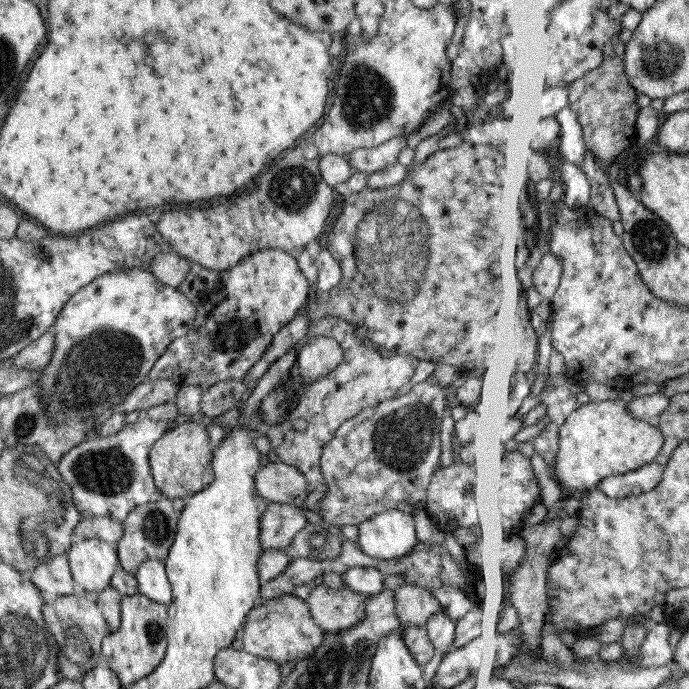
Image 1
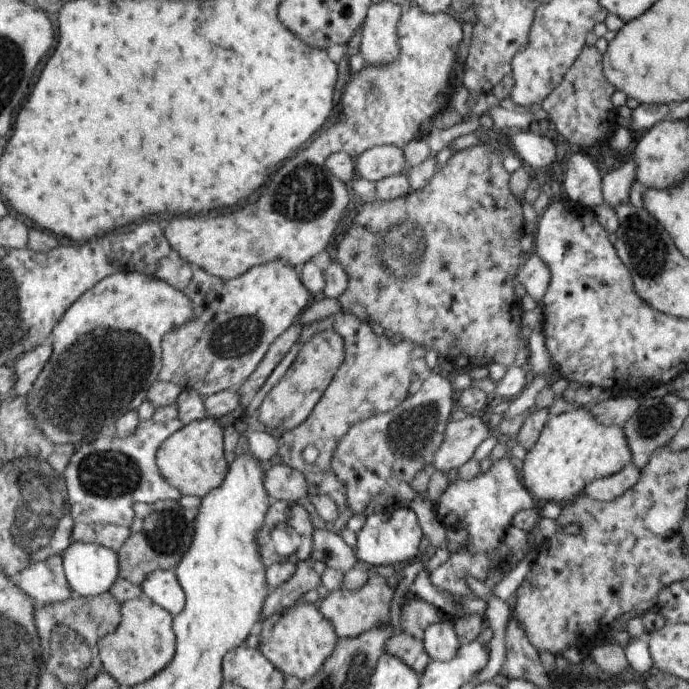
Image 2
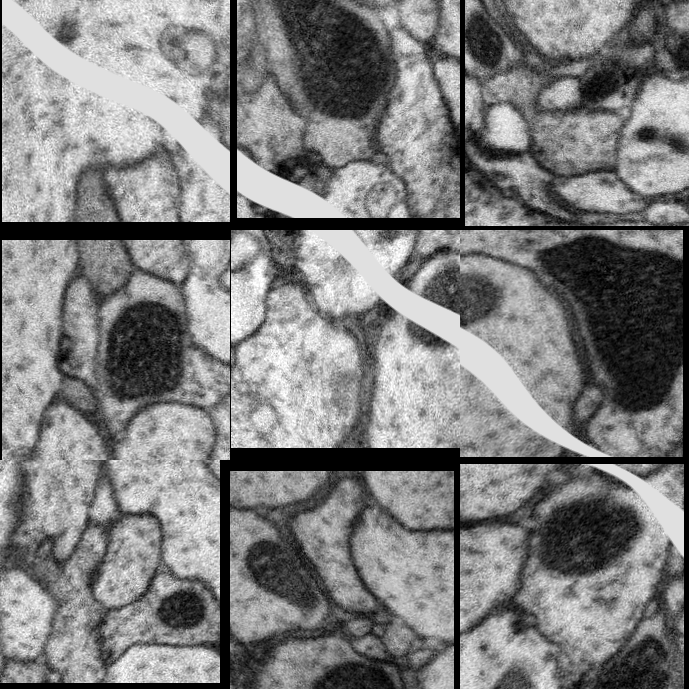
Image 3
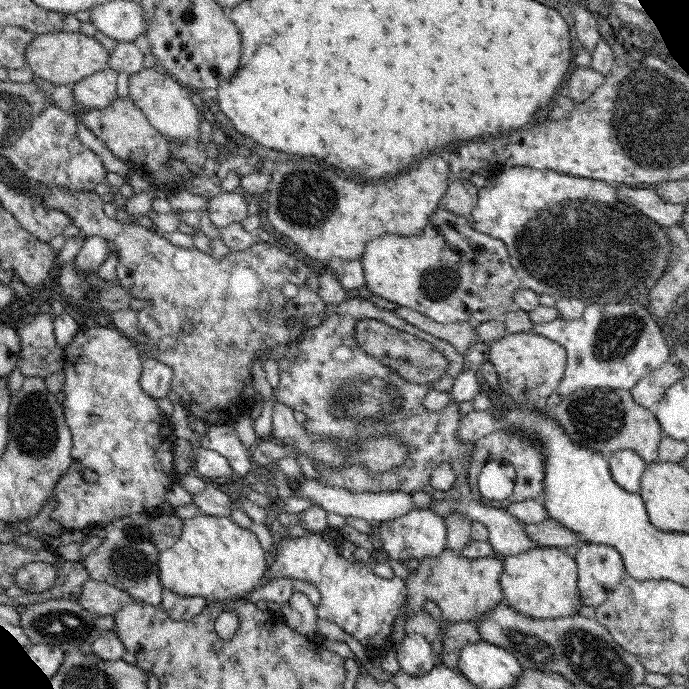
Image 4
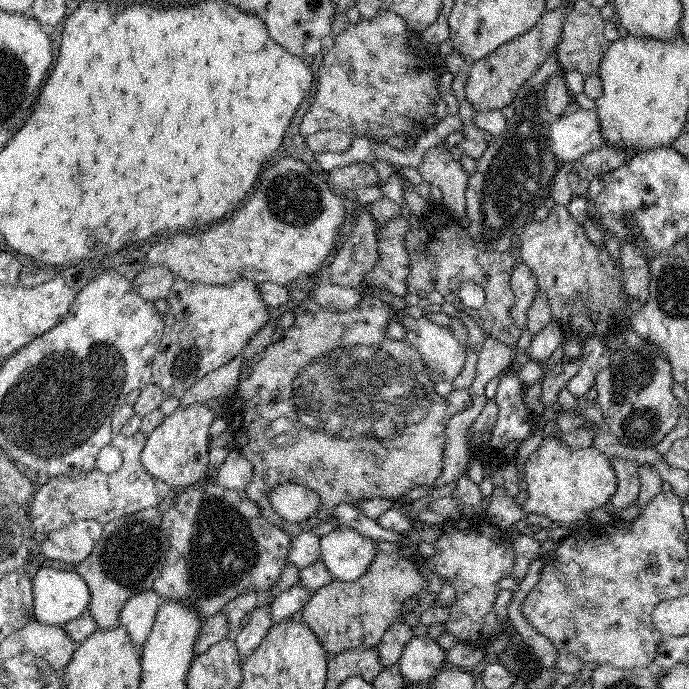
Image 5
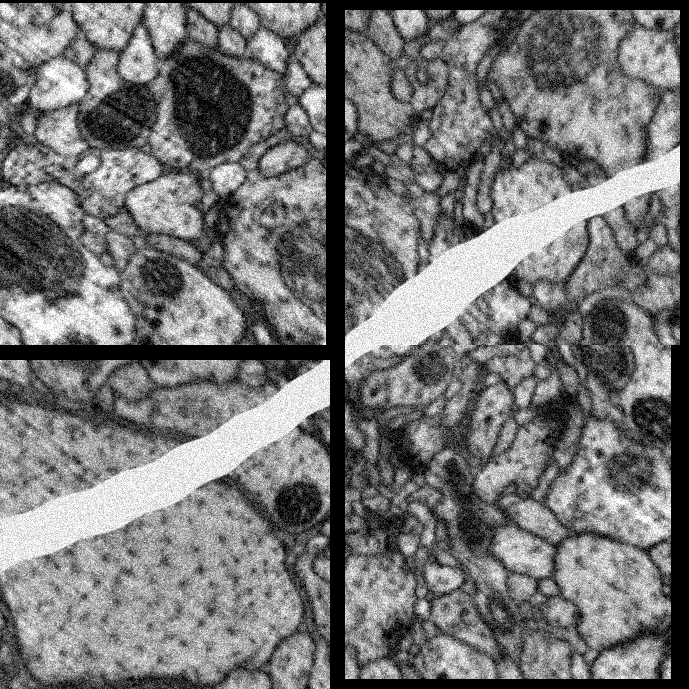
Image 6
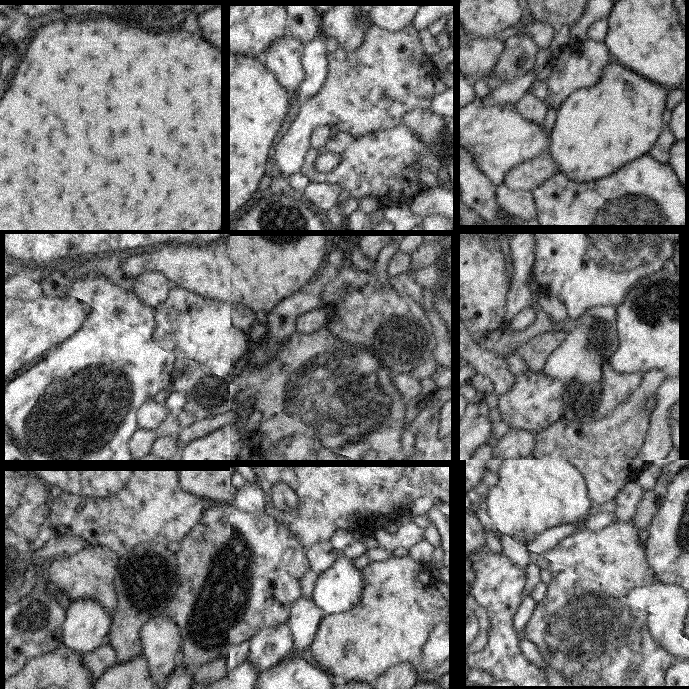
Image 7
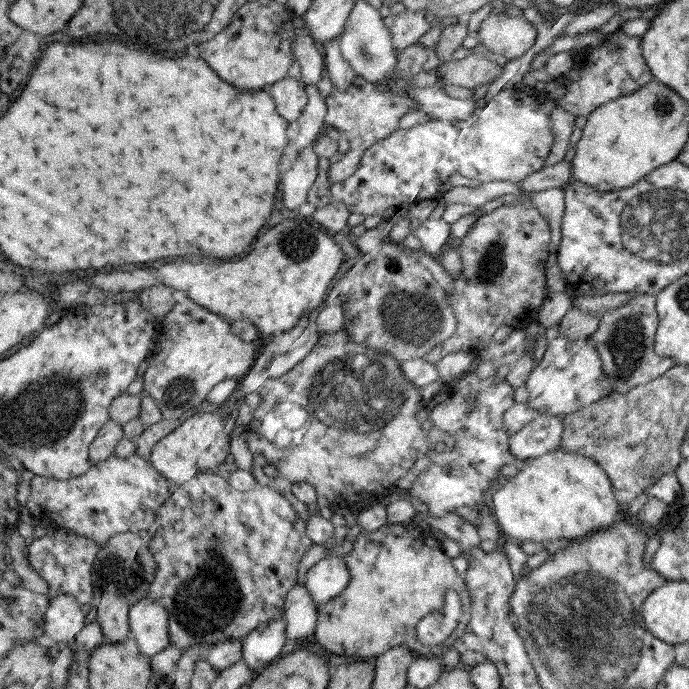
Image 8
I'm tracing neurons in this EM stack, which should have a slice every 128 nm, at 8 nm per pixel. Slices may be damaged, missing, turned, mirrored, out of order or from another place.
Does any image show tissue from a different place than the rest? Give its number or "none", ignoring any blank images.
3

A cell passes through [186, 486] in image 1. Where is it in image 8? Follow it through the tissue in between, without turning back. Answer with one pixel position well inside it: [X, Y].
[189, 458]

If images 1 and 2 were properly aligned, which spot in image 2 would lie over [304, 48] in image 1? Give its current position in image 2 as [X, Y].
[314, 48]

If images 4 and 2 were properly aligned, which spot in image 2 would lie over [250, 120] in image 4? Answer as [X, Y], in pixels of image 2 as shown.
[312, 103]

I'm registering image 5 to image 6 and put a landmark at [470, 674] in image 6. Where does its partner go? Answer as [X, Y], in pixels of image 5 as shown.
[512, 12]

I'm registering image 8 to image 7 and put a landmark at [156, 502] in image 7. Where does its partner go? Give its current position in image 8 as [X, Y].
[128, 490]

